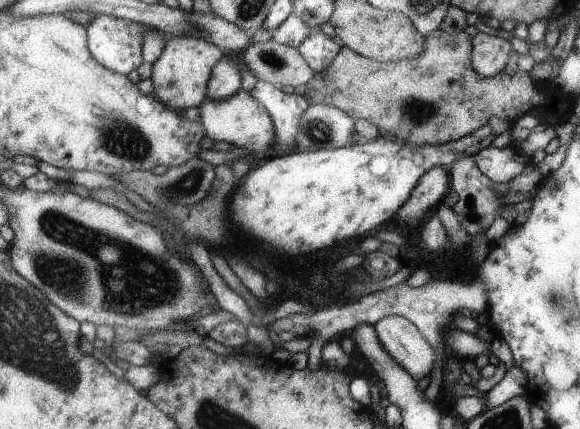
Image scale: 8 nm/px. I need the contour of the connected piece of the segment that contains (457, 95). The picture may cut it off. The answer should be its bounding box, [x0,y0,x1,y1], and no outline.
[305,30,542,147]

